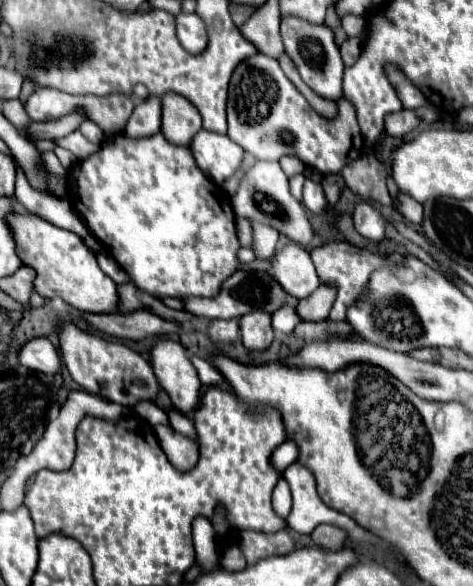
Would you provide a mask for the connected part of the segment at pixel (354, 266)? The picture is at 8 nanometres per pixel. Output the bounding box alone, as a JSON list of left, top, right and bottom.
[310,241,404,320]

